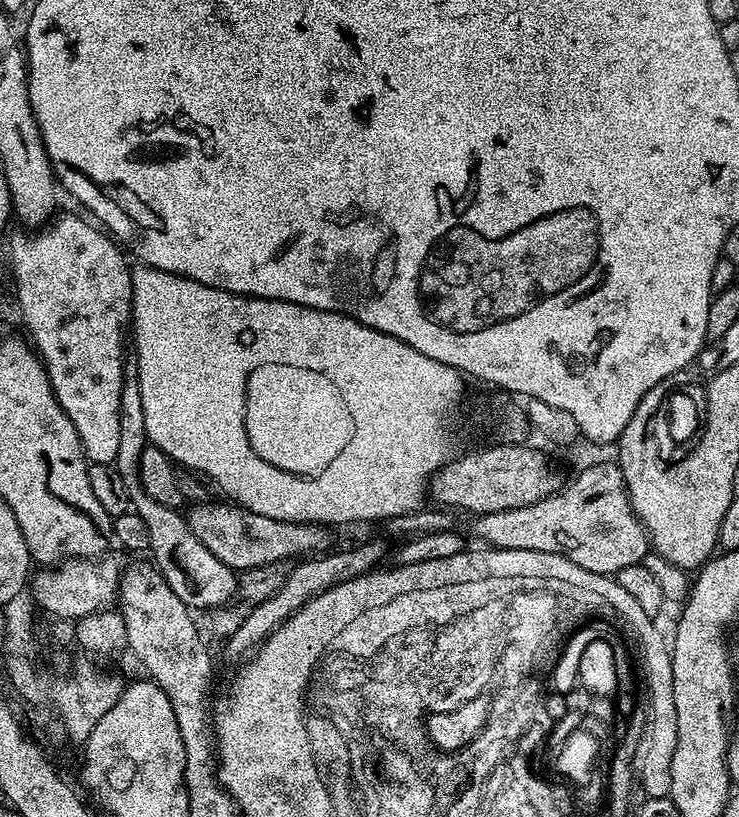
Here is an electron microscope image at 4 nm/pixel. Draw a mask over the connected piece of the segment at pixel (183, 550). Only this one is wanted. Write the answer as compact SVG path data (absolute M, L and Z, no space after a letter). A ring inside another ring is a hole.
M125 363L120 403L122 423L114 467L118 470L118 474L122 474L122 482L126 486L131 507L142 518L142 522L146 522L147 551L152 552L151 563L166 578L166 586L170 586L170 590L174 590L174 594L182 598L182 602L189 610L197 610L196 608L211 610L231 605L238 592L238 576L234 569L218 562L218 558L214 558L214 554L210 554L210 550L206 550L206 546L202 546L202 542L194 538L183 511L162 506L162 502L154 502L154 498L150 498L150 494L142 490L138 462L142 450L150 444L146 434L146 414L142 414L144 394L145 389L142 387L135 363Z

